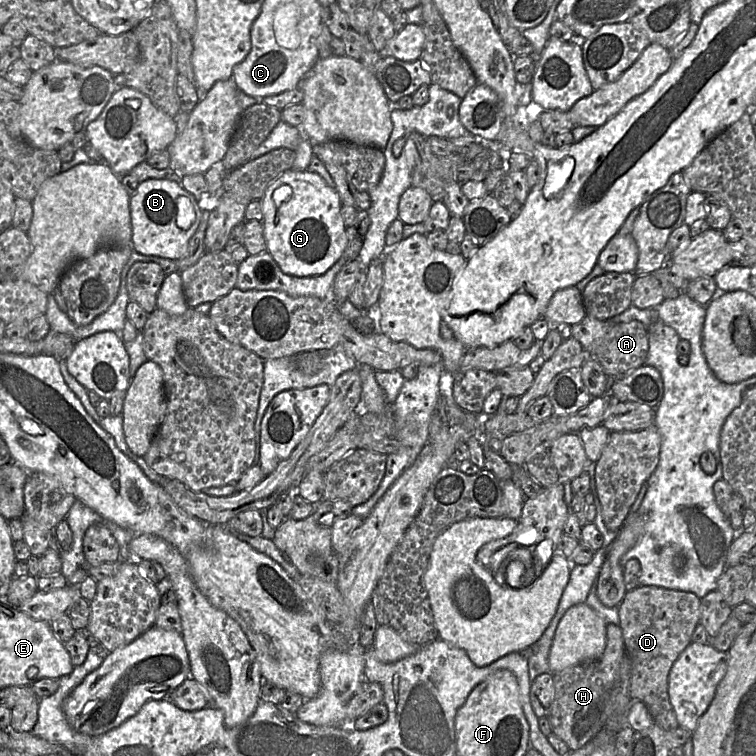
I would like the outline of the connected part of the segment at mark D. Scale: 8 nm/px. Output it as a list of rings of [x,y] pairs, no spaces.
[[[639,586],[626,592],[618,612],[626,654],[632,662],[632,700],[643,702],[654,723],[662,729],[676,730],[680,726],[669,700],[668,678],[674,662],[692,642],[693,631],[700,620],[700,599],[690,592]]]

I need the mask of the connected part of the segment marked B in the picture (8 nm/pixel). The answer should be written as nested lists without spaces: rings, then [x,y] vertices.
[[[148,179],[139,183],[129,202],[132,238],[131,248],[145,256],[178,261],[187,251],[201,221],[198,201],[180,184],[165,179]]]

